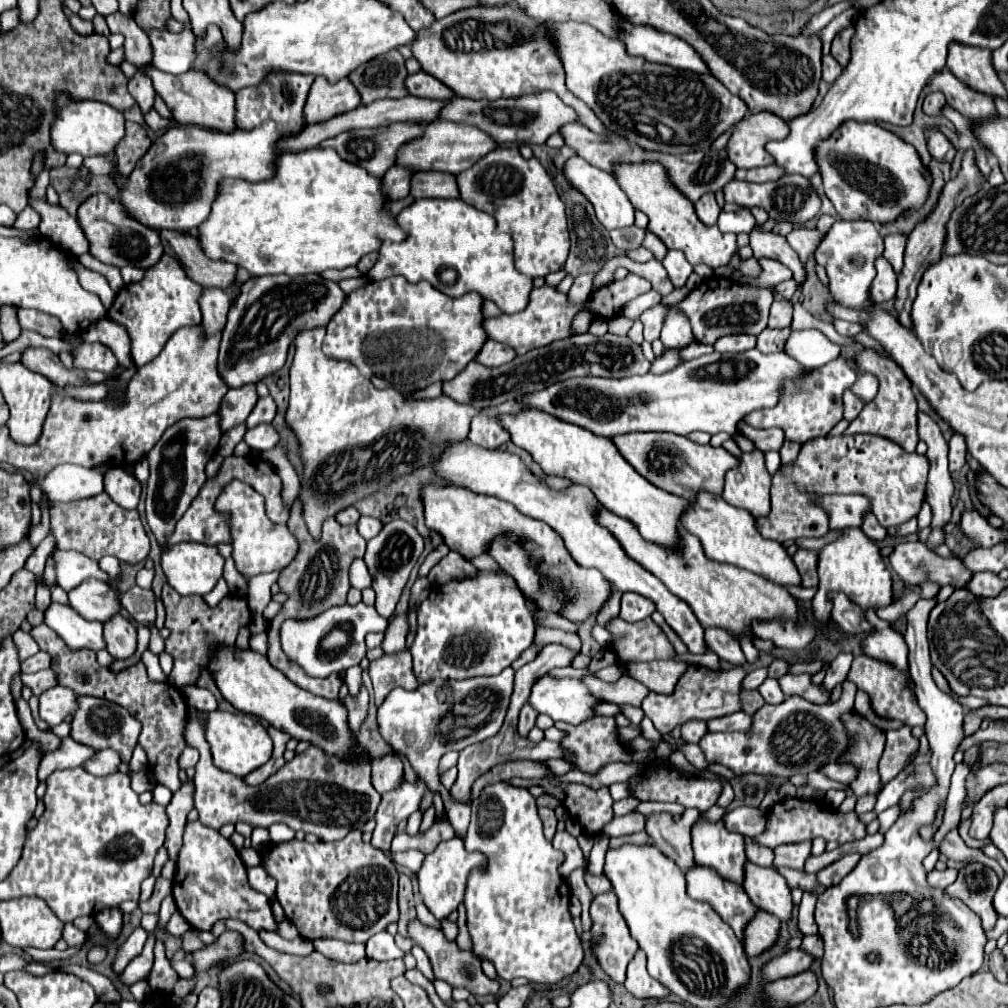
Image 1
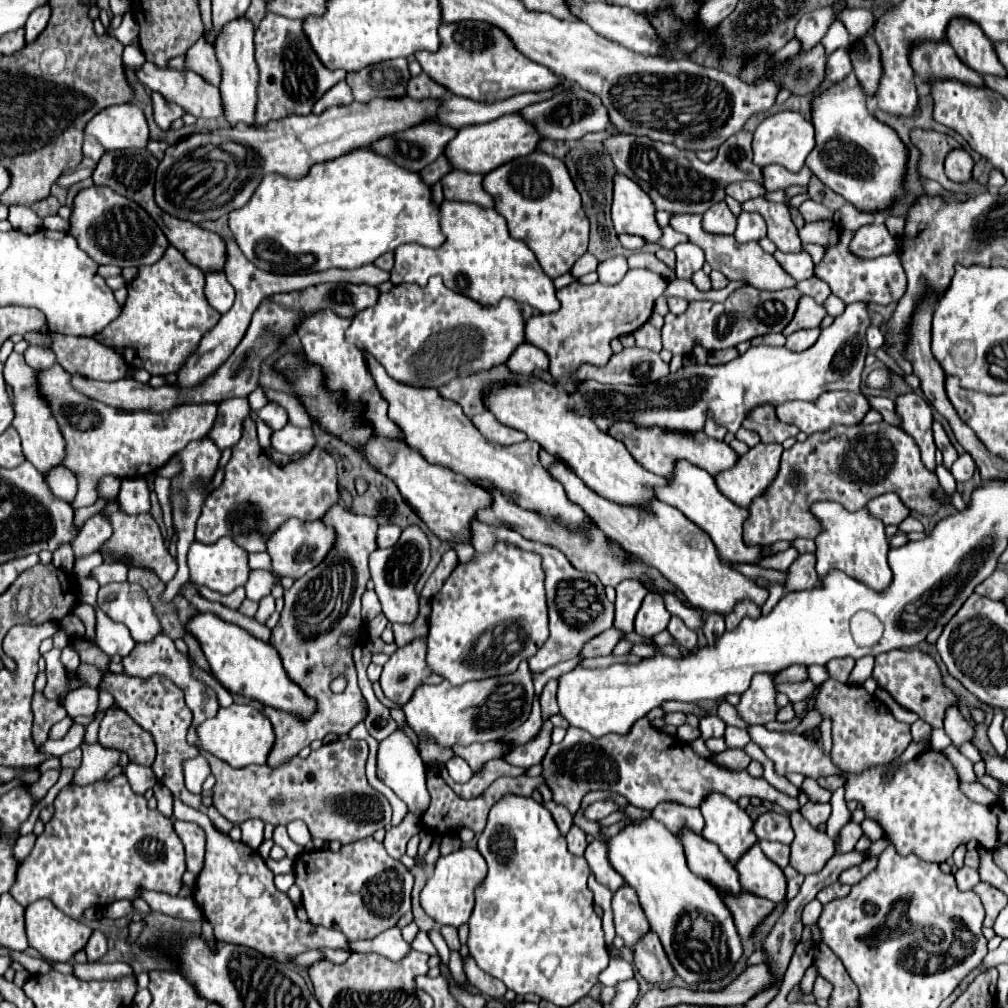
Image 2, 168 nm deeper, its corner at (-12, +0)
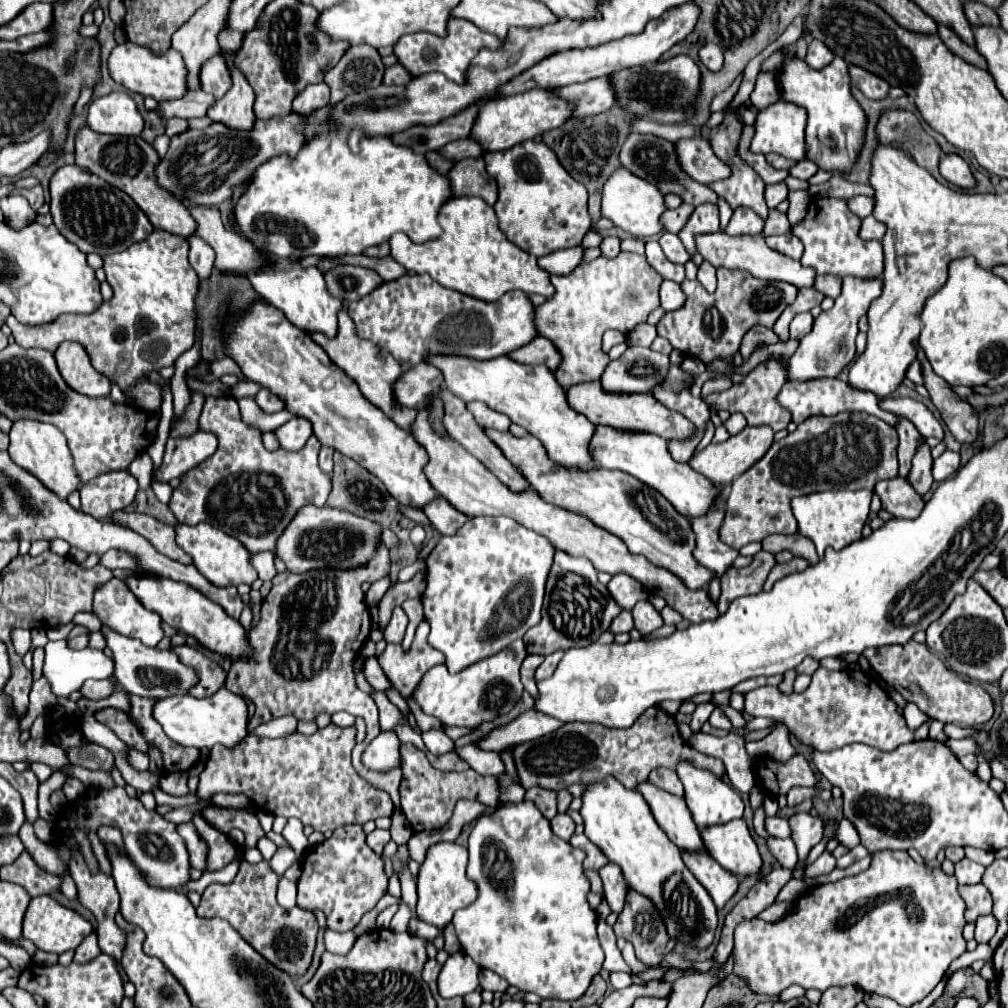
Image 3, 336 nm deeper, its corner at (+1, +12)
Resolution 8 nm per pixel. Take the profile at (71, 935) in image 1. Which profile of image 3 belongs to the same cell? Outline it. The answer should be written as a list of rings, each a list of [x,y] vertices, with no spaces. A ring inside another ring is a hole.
[[[91,933],[77,949],[75,949],[75,963],[89,963],[99,955],[99,947],[97,947],[97,935]]]

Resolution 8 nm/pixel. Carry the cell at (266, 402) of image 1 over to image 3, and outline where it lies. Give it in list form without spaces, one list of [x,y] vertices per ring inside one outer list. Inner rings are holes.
[[[261,389],[259,395],[255,397],[255,401],[257,401],[257,405],[259,405],[265,413],[277,413],[277,411],[285,409],[285,401],[283,401],[279,395],[275,395],[275,393],[267,391],[267,389]]]

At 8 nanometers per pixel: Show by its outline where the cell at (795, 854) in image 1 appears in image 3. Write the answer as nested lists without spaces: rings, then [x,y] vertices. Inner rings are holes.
[[[797,813],[789,819],[789,823],[793,829],[793,841],[799,851],[797,867],[801,867],[807,853],[811,851],[811,847],[823,839],[823,821],[819,817],[809,815],[809,813]]]

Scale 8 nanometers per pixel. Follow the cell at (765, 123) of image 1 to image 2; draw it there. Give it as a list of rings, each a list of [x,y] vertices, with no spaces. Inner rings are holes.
[[[780,111],[776,115],[770,115],[754,131],[752,151],[754,163],[760,167],[776,163],[786,167],[788,171],[800,171],[812,149],[814,149],[814,127],[810,121],[806,121],[800,113],[794,111]]]

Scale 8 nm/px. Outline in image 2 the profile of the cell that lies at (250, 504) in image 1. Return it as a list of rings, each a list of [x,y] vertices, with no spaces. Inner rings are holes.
[[[296,517],[286,519],[266,539],[266,553],[272,559],[272,571],[278,577],[298,579],[300,575],[304,575],[306,571],[316,567],[316,563],[320,563],[320,559],[324,559],[324,555],[328,553],[328,547],[332,547],[332,539],[334,539],[334,531],[330,527],[324,527],[322,521],[300,521]]]

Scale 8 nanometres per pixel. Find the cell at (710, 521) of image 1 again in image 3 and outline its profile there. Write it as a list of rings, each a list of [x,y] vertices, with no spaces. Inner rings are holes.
[[[595,425],[595,433],[589,441],[589,453],[597,467],[625,471],[645,485],[659,491],[681,515],[703,515],[715,499],[717,491],[709,479],[693,471],[687,463],[675,463],[667,451],[667,441],[659,435],[641,431],[615,431],[615,427]]]

